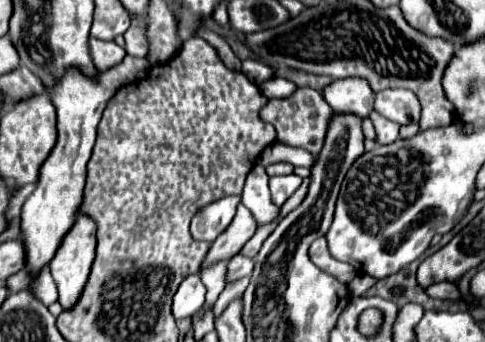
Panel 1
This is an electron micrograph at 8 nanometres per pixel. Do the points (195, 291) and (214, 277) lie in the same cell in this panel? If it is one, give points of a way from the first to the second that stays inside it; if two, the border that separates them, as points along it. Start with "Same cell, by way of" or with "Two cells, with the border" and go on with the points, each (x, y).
Two cells, with the border (199, 274), (202, 283), (206, 286), (206, 296), (204, 306), (202, 309)

